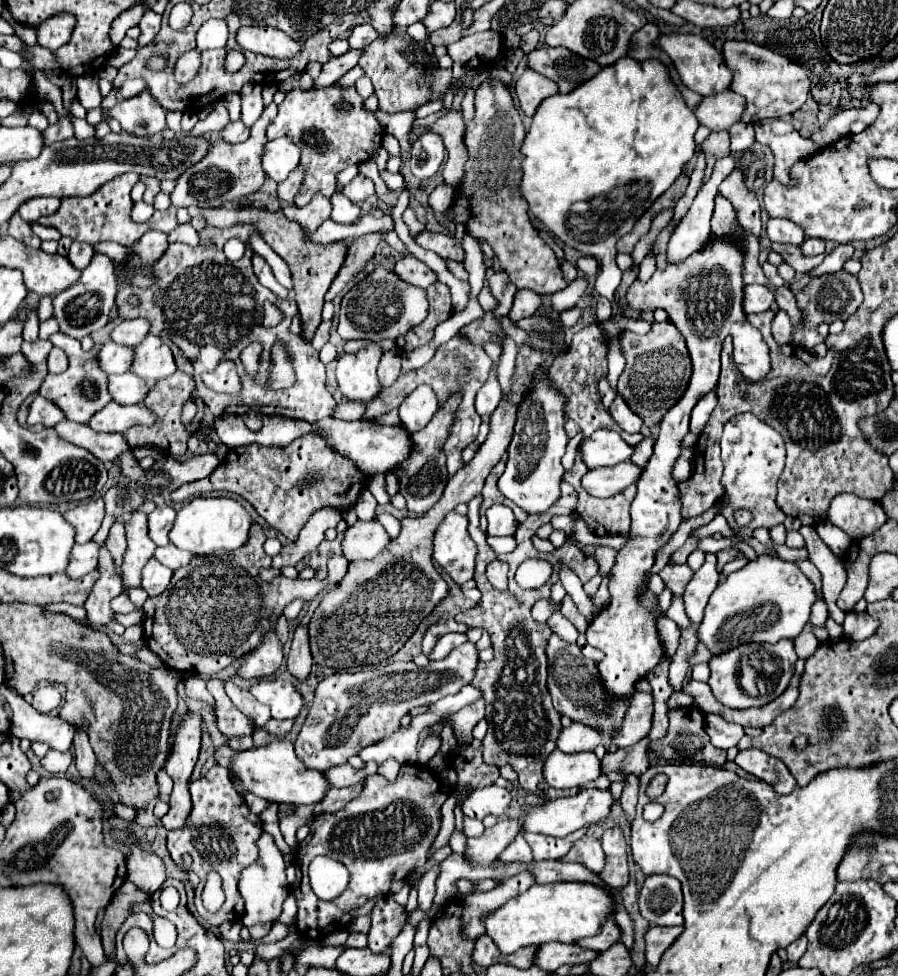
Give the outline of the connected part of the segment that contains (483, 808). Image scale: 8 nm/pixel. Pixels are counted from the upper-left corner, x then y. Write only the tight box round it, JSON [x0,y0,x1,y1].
[461,786,511,820]

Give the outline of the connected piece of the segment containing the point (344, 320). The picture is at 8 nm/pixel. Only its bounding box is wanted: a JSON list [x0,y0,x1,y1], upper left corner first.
[337,268,429,340]

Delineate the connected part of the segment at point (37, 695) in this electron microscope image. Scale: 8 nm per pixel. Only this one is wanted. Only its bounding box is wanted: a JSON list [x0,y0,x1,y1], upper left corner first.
[33,686,61,712]

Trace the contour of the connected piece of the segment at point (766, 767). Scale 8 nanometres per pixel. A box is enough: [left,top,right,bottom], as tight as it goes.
[735,748,797,794]

